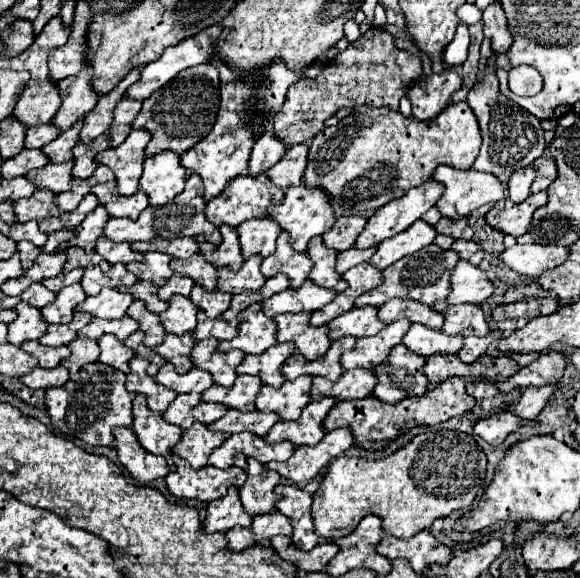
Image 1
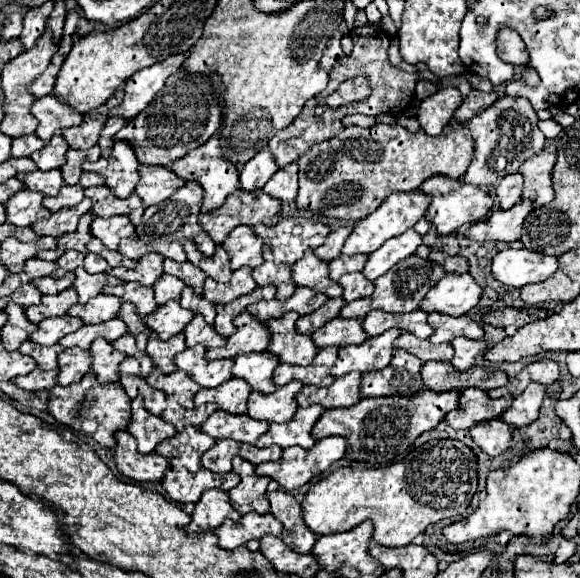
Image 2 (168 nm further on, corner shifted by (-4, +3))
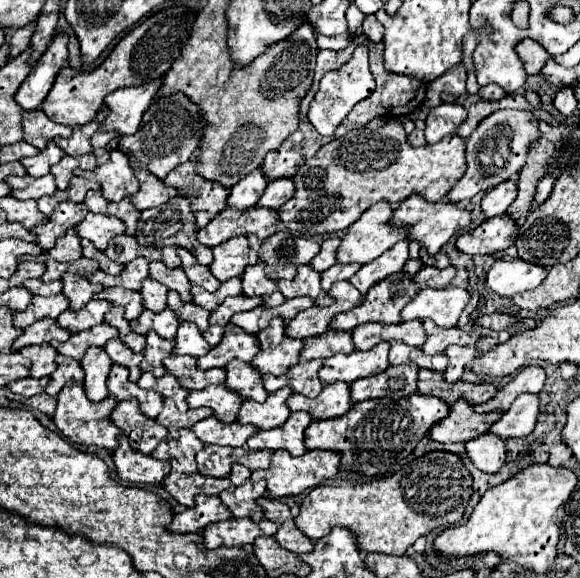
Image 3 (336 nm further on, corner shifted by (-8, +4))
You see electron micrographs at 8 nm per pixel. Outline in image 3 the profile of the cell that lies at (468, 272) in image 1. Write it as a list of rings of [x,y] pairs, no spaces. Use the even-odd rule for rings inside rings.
[[[462,287],[422,289],[416,299],[402,309],[402,321],[430,317],[440,327],[454,327],[468,301],[470,293]]]

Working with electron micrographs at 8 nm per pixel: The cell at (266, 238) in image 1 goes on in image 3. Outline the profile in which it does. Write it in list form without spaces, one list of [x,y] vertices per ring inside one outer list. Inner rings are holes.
[[[232,237],[230,241],[212,249],[214,261],[210,265],[216,279],[226,281],[230,277],[240,277],[248,265],[260,261],[258,253],[250,249],[246,237]]]

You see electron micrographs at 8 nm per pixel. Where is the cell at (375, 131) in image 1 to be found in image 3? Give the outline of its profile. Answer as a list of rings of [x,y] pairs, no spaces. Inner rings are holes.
[[[390,119],[376,131],[348,131],[306,159],[294,175],[296,193],[278,209],[278,215],[288,231],[314,237],[348,229],[370,205],[382,199],[400,203],[412,193],[420,193],[428,201],[440,201],[466,171],[464,143],[458,133],[452,133],[434,145],[412,147],[406,143],[406,131],[398,119]]]

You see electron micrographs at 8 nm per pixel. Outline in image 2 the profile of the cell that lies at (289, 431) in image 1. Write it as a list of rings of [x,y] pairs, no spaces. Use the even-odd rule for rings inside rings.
[[[308,406],[308,408],[298,408],[294,418],[290,422],[284,424],[270,424],[268,432],[262,434],[256,442],[258,448],[266,448],[266,446],[280,446],[280,448],[288,448],[288,446],[302,446],[302,448],[312,448],[314,446],[314,438],[310,434],[310,430],[314,428],[316,420],[320,418],[324,410],[320,406]]]

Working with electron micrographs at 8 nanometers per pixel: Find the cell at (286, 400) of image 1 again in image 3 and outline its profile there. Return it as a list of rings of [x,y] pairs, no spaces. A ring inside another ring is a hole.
[[[282,387],[268,395],[264,403],[258,401],[244,401],[238,413],[238,423],[250,423],[258,429],[274,429],[288,421],[290,409],[286,405],[286,399],[290,397],[292,389]]]

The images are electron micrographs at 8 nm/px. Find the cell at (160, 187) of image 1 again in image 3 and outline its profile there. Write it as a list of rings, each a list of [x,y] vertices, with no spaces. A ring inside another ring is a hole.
[[[138,169],[136,171],[136,177],[140,181],[140,189],[138,193],[134,193],[130,197],[130,201],[134,203],[136,209],[144,211],[144,209],[150,209],[150,207],[160,207],[164,205],[166,201],[170,201],[174,195],[178,195],[178,189],[174,187],[168,187],[164,185],[158,177],[154,177],[150,171],[146,169]]]

